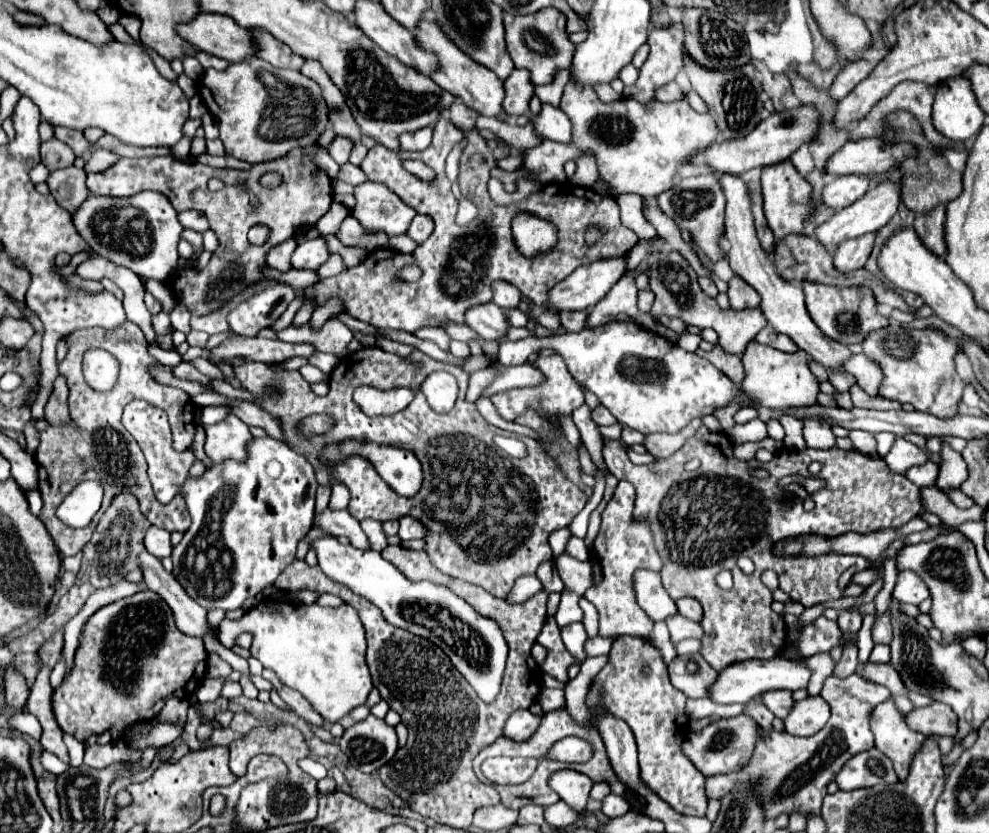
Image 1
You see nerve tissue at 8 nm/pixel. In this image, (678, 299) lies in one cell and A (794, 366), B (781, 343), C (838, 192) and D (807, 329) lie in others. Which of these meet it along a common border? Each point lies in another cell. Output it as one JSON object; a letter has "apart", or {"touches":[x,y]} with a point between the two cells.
{"A":{"touches":[745,347]},"B":{"touches":[759,331]},"C":"apart","D":{"touches":[764,315]}}

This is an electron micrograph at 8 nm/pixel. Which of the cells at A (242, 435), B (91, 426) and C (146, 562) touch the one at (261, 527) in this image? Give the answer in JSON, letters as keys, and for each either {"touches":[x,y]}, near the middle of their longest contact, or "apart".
{"A":{"touches":[236,459]},"B":{"touches":[187,511]},"C":{"touches":[187,593]}}

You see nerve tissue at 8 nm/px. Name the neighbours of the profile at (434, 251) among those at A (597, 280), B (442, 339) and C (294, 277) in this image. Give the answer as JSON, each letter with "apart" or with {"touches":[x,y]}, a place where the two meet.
{"A":{"touches":[576,269]},"B":{"touches":[425,325]},"C":{"touches":[308,285]}}

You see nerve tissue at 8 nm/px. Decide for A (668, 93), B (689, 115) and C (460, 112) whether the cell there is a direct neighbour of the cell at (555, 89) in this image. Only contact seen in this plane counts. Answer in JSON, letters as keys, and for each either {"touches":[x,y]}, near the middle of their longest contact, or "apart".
{"A":"apart","B":{"touches":[563,92]},"C":"apart"}

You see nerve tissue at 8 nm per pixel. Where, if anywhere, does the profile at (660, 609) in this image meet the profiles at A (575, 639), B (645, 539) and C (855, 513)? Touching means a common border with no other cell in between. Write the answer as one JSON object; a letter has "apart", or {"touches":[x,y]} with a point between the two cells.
{"A":"apart","B":{"touches":[635,596]},"C":{"touches":[664,587]}}

